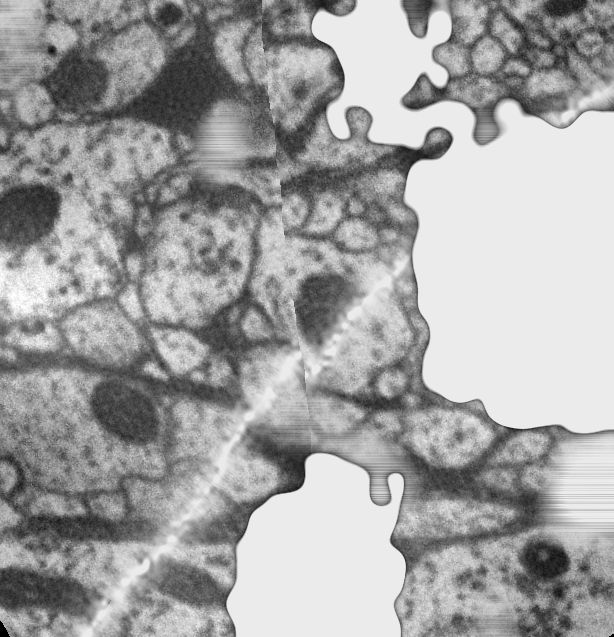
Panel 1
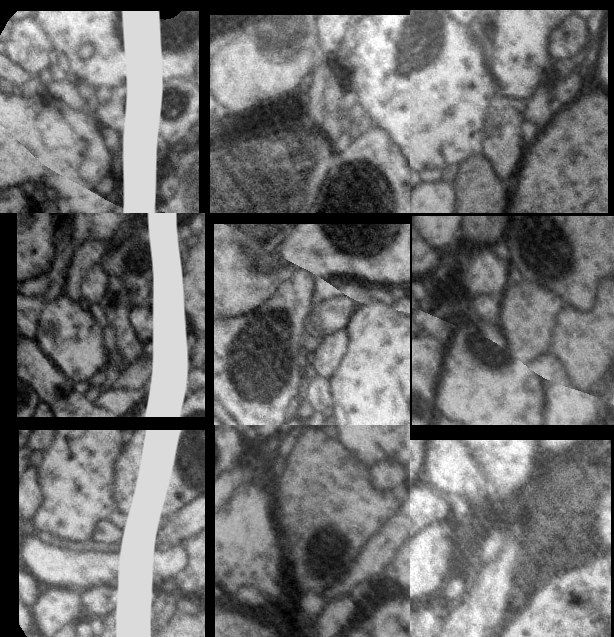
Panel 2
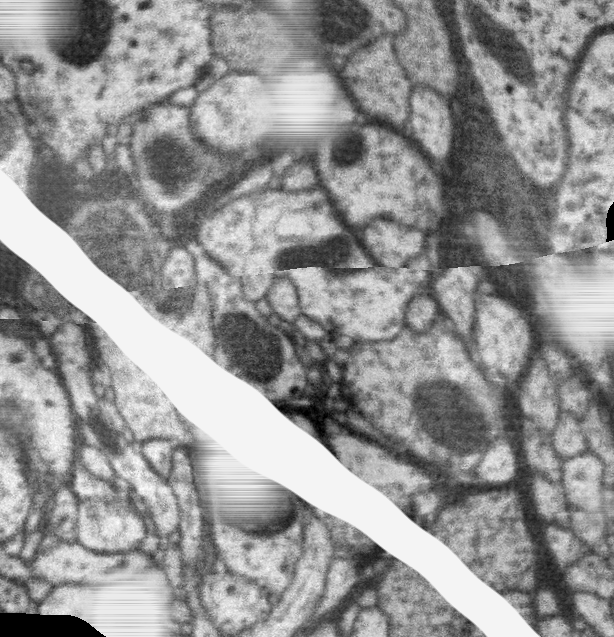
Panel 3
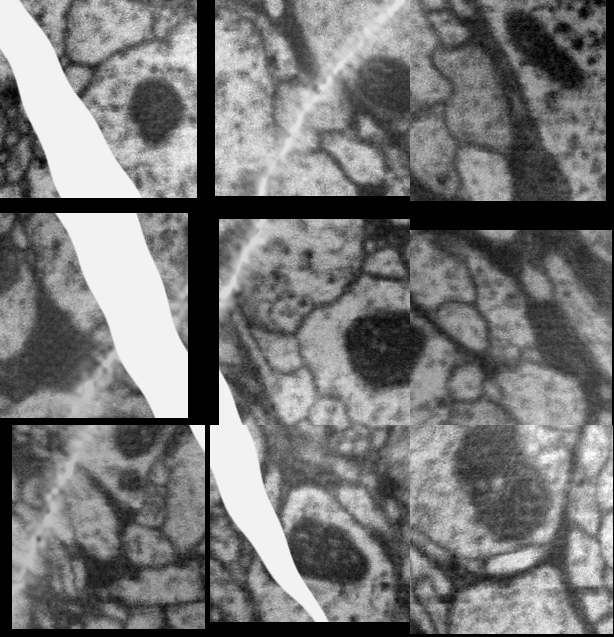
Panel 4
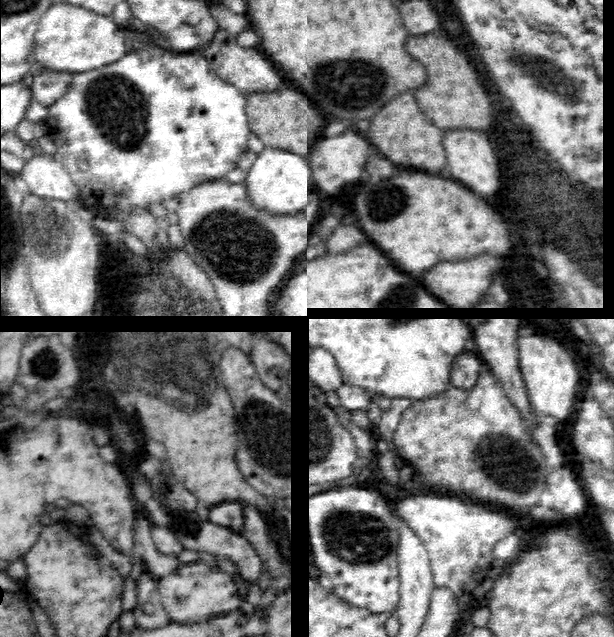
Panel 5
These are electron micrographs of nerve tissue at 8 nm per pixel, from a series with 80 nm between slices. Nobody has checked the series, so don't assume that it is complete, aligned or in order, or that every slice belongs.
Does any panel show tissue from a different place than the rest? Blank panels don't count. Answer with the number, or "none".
none

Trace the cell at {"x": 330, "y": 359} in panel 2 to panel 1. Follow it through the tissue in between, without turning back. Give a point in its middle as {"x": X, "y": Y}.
{"x": 357, "y": 234}

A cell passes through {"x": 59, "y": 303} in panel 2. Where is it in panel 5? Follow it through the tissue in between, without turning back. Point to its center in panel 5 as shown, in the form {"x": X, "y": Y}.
{"x": 191, "y": 593}

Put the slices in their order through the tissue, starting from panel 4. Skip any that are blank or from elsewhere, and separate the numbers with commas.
4, 1, 3, 5, 2

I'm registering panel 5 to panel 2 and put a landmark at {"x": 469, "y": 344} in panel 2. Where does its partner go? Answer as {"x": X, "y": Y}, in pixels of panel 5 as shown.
{"x": 379, "y": 219}

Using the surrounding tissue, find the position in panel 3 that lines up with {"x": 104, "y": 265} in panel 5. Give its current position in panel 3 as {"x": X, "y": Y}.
{"x": 40, "y": 166}

